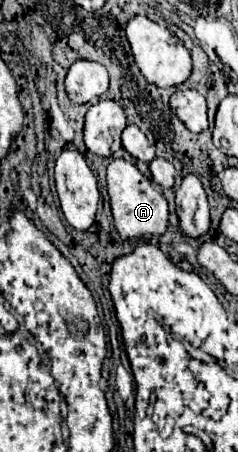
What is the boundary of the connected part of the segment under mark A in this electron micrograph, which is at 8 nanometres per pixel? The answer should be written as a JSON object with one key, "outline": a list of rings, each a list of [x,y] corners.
{"outline":[[[114,159],[108,165],[108,197],[112,207],[112,217],[116,231],[122,239],[142,237],[142,235],[162,235],[168,225],[168,201],[152,183],[138,171],[132,161]]]}

